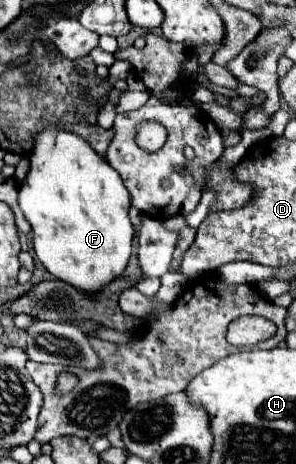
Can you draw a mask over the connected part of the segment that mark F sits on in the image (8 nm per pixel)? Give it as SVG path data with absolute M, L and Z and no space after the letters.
M52 123L34 135L28 161L30 171L20 185L18 203L24 217L32 225L34 251L38 259L56 279L66 281L86 293L96 293L106 283L122 275L132 253L134 227L128 219L130 193L126 191L122 177L82 137L62 129L58 123Z

